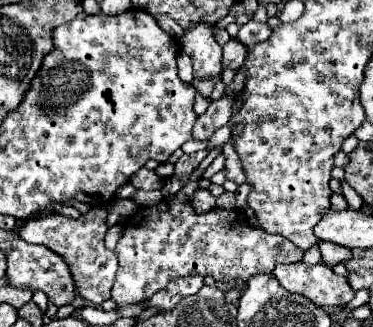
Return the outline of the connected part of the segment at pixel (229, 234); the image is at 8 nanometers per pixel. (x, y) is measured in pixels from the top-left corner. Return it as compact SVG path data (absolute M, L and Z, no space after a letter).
M175 194L169 200L161 200L157 206L139 206L139 210L127 218L117 244L119 270L111 298L119 306L137 304L167 288L171 280L195 274L229 284L247 282L255 274L271 274L281 262L299 262L303 254L305 252L285 236L249 226L243 212L237 208L213 208L197 214L191 202L181 202Z

